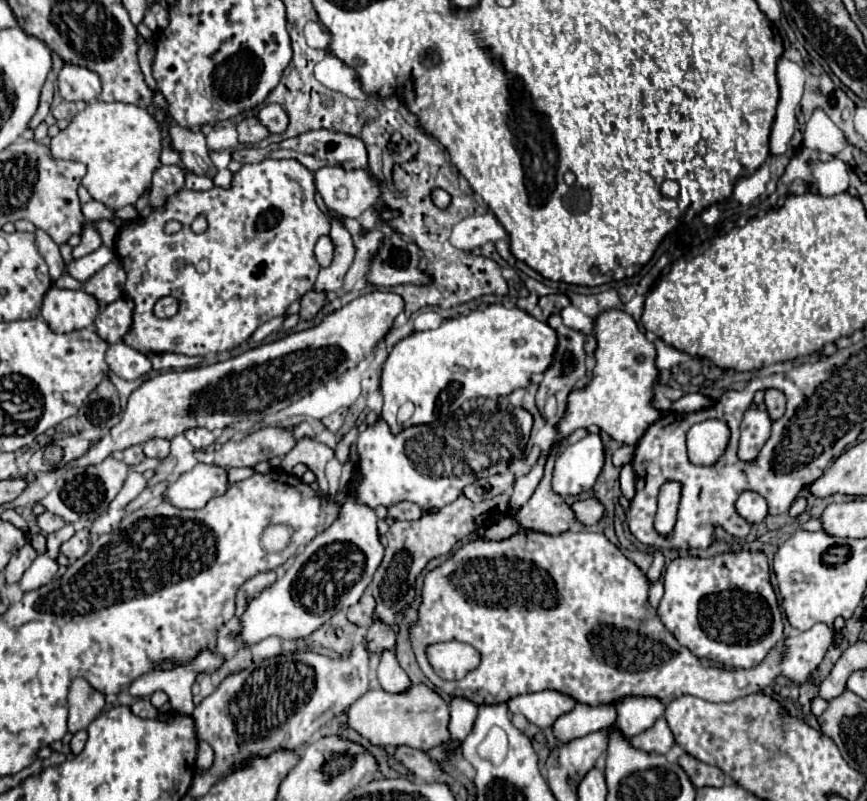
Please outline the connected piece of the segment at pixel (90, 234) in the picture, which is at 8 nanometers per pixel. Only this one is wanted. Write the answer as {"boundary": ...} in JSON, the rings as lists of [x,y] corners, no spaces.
{"boundary":[[[85,223],[83,231],[81,231],[81,243],[73,249],[73,257],[79,259],[85,253],[93,253],[93,249],[99,249],[101,245],[103,245],[103,241],[101,241],[97,227],[93,223]]]}

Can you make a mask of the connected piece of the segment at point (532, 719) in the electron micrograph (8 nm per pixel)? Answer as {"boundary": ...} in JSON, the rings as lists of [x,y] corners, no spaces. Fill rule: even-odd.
{"boundary":[[[559,691],[529,693],[529,695],[519,695],[507,701],[507,707],[513,715],[523,715],[529,723],[541,729],[553,727],[553,721],[569,713],[575,705],[576,701],[573,697],[563,695]]]}

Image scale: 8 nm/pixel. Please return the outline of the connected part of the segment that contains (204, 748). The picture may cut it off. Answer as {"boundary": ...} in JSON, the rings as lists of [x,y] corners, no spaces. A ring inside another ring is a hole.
{"boundary":[[[199,741],[199,751],[197,751],[197,769],[199,771],[209,771],[213,765],[213,749],[207,741]]]}

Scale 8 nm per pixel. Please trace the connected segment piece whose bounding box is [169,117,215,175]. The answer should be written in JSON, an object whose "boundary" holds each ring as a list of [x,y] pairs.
{"boundary":[[[169,117],[171,125],[171,137],[173,137],[173,147],[183,153],[183,167],[197,173],[197,175],[213,175],[215,167],[211,165],[205,135],[201,131],[191,131],[185,127],[179,127],[173,123]]]}

